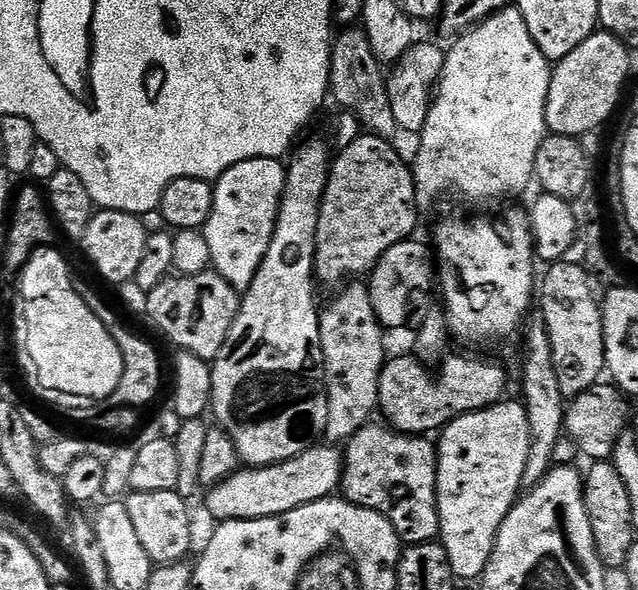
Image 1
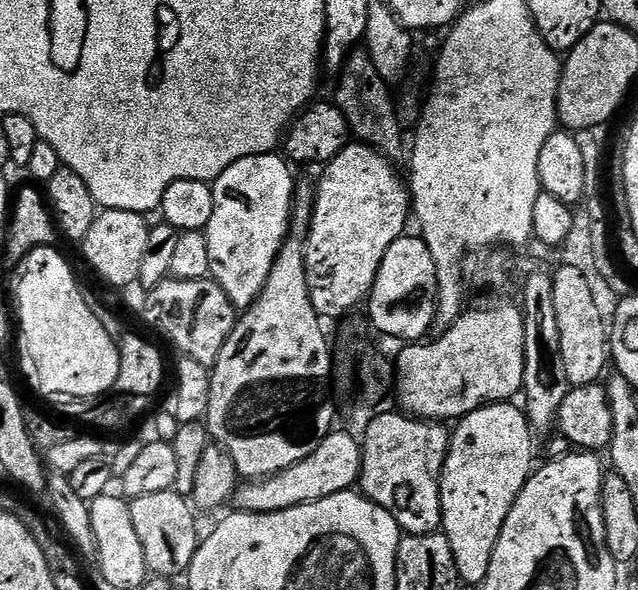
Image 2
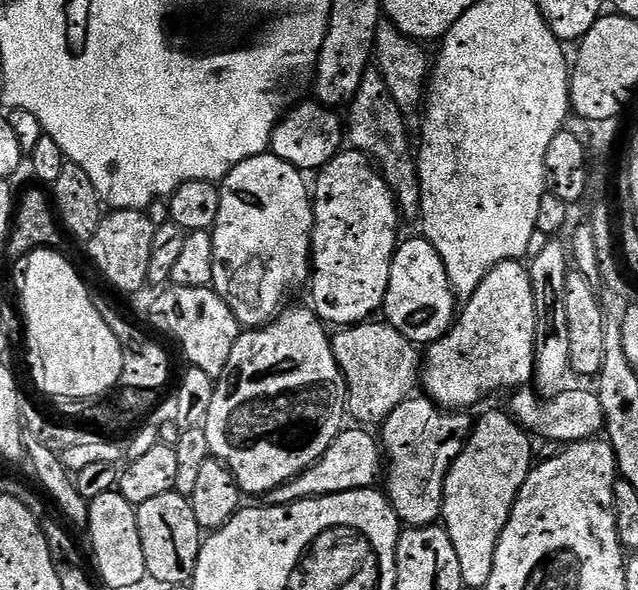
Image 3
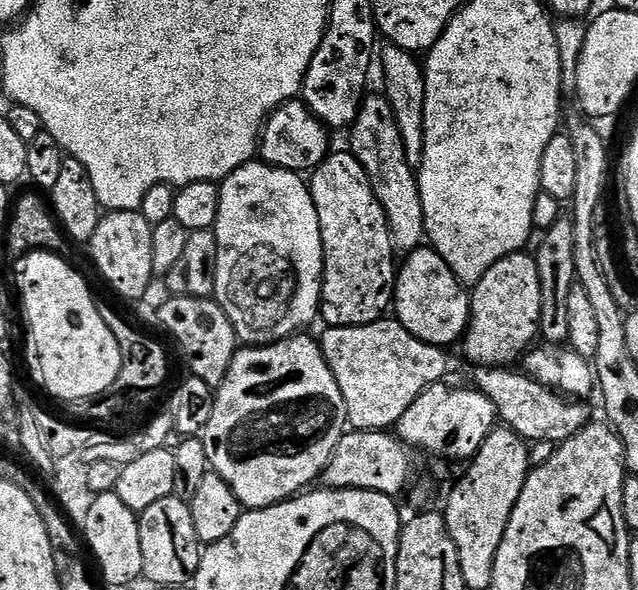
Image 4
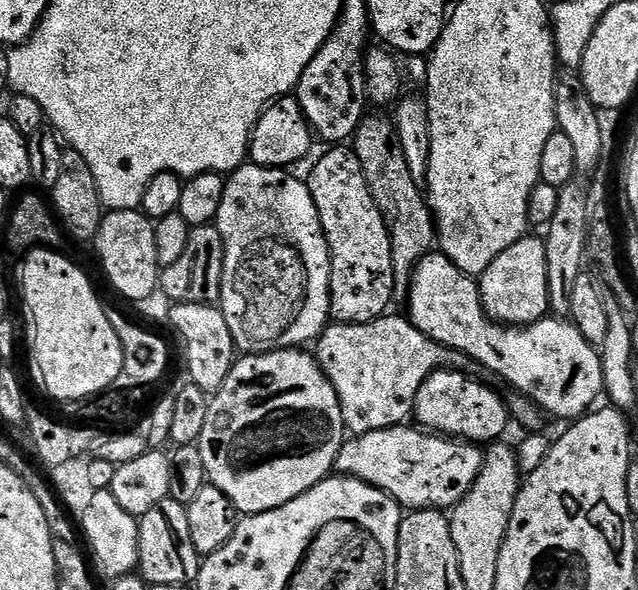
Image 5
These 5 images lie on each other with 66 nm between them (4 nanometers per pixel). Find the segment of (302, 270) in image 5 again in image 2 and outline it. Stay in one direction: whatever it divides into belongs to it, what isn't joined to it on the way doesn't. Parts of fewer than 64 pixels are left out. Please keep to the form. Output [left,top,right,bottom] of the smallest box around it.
[206,152,298,310]

